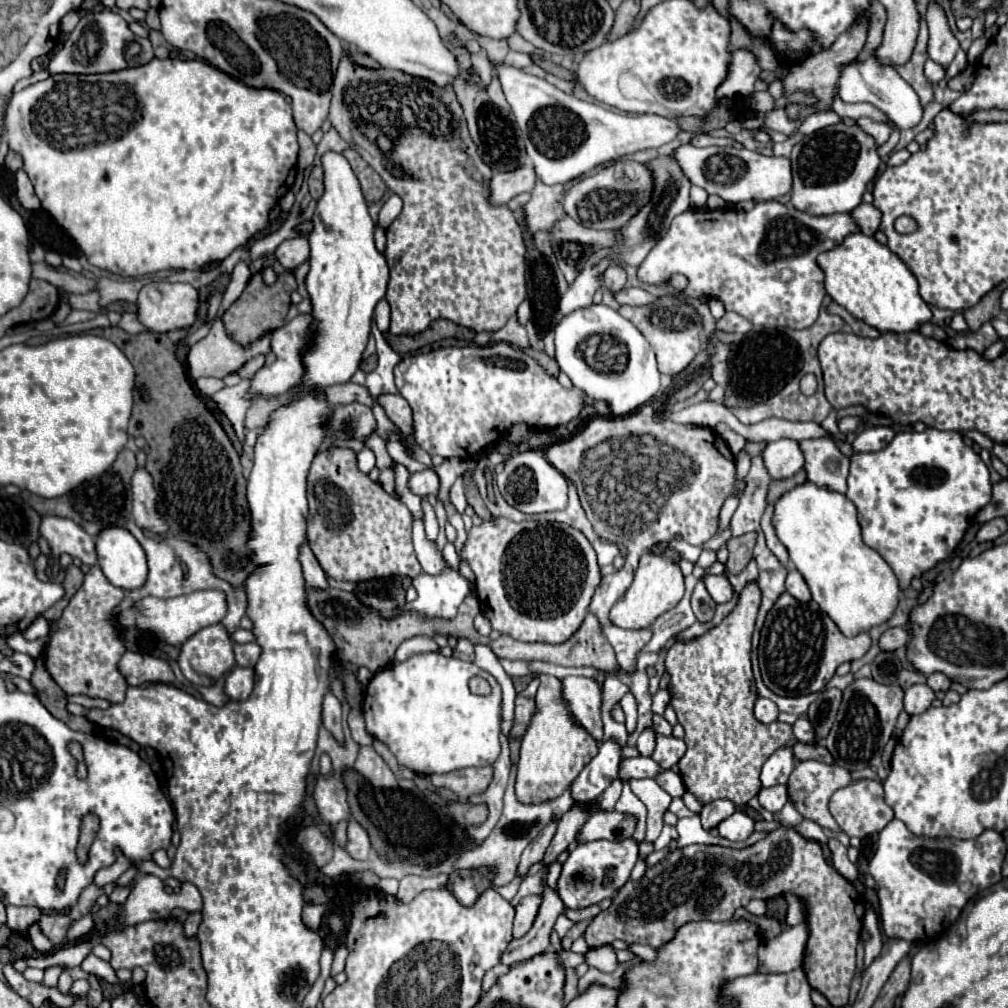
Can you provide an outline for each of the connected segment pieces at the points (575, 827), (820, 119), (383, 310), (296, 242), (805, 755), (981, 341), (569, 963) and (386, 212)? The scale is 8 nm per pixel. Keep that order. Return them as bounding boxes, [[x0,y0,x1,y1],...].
[[544,800,598,866],[798,112,842,136],[374,300,390,332],[278,236,310,270],[792,742,820,760],[948,322,998,354],[557,951,586,970],[378,194,402,230]]

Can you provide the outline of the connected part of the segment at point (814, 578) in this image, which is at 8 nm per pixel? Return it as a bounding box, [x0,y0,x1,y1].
[772,480,900,634]

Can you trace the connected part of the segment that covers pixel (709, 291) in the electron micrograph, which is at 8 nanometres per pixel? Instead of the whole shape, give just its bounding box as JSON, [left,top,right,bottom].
[638,200,858,330]

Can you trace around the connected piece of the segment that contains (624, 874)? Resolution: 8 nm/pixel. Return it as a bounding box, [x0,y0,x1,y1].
[558,838,638,908]

